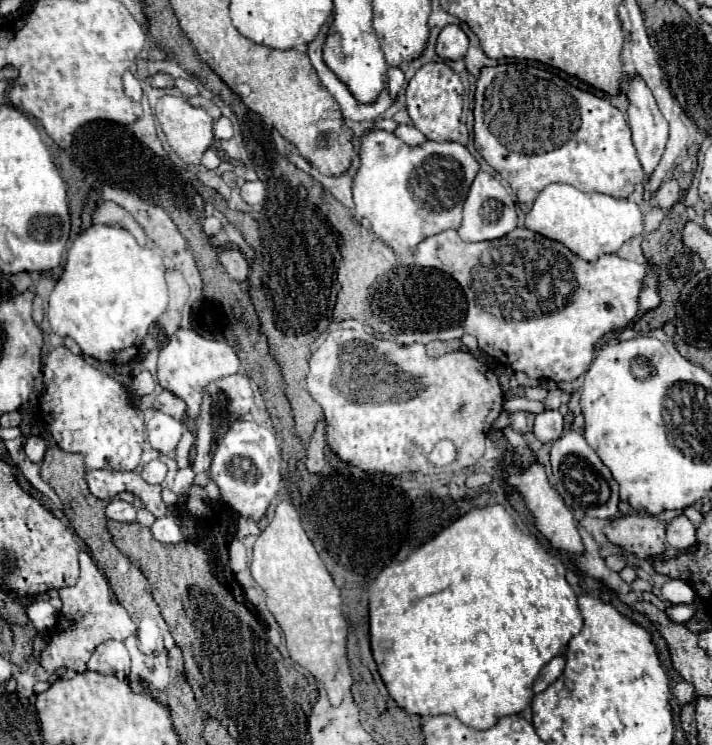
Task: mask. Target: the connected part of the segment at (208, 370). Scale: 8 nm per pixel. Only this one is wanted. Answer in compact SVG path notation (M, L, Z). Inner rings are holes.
M177 329L175 335L167 341L165 347L159 351L159 363L157 363L157 377L163 389L171 391L179 399L187 403L187 417L195 419L199 415L199 403L205 387L221 377L233 375L241 369L241 361L235 355L233 347L225 341L213 341L203 339L193 329Z

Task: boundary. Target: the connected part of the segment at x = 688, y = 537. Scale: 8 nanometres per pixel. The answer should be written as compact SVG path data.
M677 515L667 523L667 543L679 551L695 545L695 527L685 515Z

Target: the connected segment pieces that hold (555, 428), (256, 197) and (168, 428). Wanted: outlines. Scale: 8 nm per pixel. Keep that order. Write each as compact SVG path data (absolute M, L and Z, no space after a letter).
M543 411L535 415L533 433L541 443L557 441L563 433L563 415L559 411Z
M261 181L243 183L243 187L241 187L241 197L243 197L243 201L249 203L249 205L263 203L263 199L265 199L265 185L263 185Z
M155 413L147 423L147 437L153 449L157 449L161 455L169 455L175 451L181 433L183 433L183 425L181 421L165 415L165 413Z

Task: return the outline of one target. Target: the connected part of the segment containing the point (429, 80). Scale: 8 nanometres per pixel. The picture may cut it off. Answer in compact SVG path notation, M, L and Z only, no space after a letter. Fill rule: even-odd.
M445 61L423 65L415 73L415 77L409 81L405 97L407 97L407 111L409 111L409 117L413 119L413 125L427 139L431 139L431 141L457 141L461 145L467 145L469 133L467 133L465 123L461 123L463 85Z

